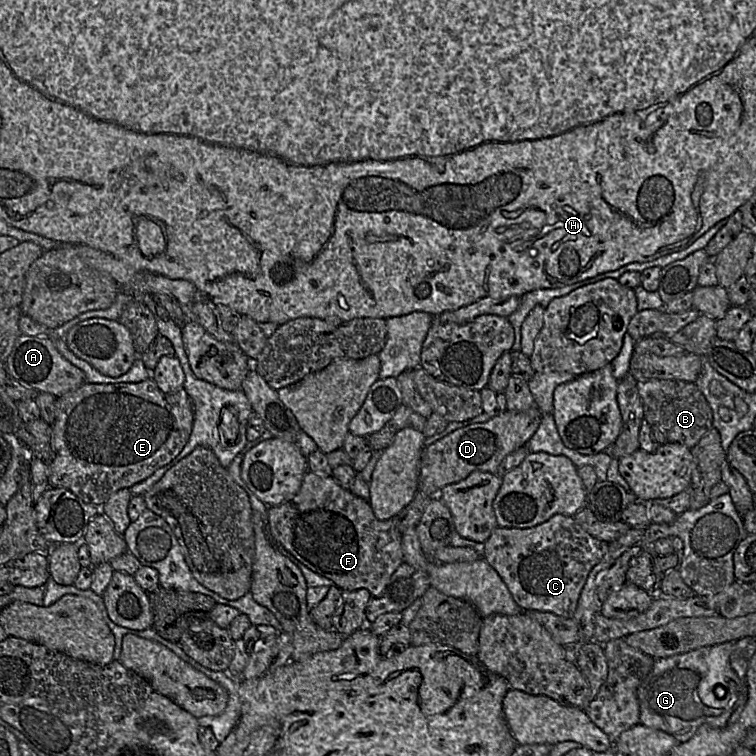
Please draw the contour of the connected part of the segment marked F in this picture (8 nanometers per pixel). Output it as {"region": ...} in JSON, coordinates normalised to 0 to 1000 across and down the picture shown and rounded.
{"region":[[[407,623],[393,653],[382,663],[354,672],[354,696],[360,712],[413,757],[440,770],[451,782],[487,780],[504,790],[524,753],[534,743],[530,705],[520,687],[501,688],[487,663],[466,653],[439,630]]]}

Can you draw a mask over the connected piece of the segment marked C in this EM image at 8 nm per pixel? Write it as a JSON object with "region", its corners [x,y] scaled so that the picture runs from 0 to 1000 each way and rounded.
{"region":[[[735,680],[700,698],[656,697],[640,717],[638,737],[657,755],[692,810],[721,808],[757,817],[776,763],[804,722],[804,717],[775,704],[757,683]]]}

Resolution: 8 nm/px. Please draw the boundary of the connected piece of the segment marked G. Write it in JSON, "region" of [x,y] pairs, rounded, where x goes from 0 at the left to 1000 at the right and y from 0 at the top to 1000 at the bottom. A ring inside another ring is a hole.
{"region":[[[959,849],[903,865],[868,872],[861,889],[844,910],[845,958],[878,967],[892,974],[898,983],[910,980],[919,971],[923,962],[930,958],[943,963],[959,963],[974,937],[983,902],[966,878],[970,854],[971,849]]]}

